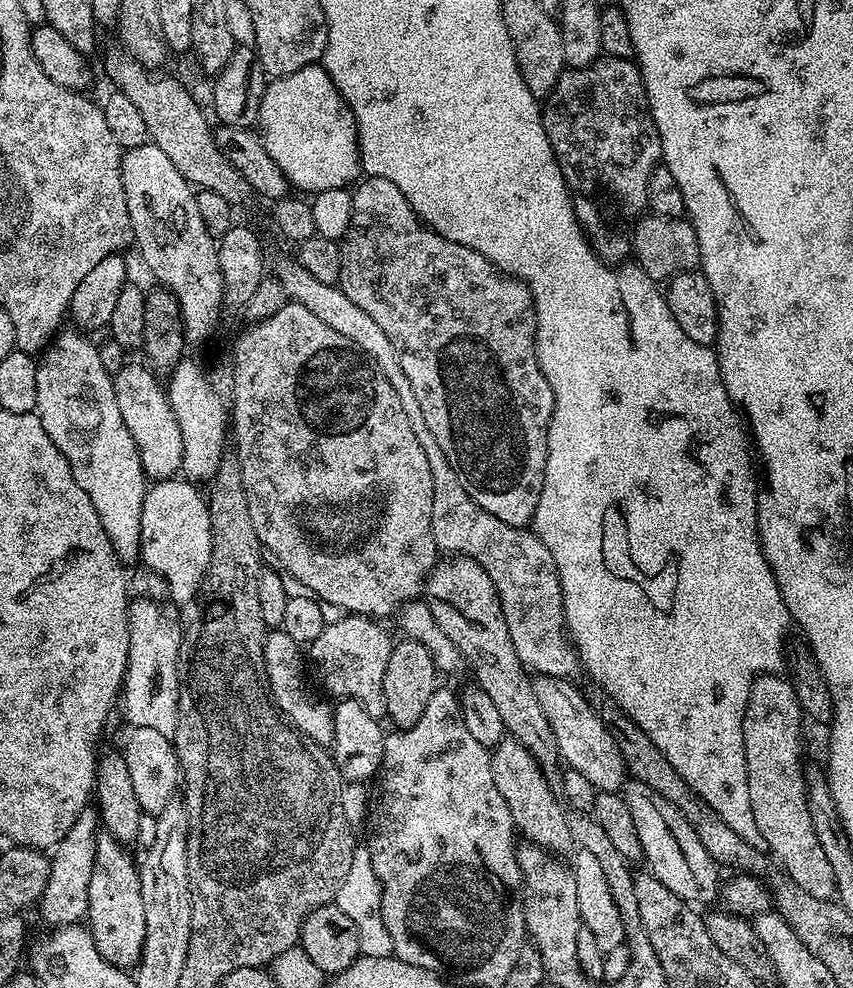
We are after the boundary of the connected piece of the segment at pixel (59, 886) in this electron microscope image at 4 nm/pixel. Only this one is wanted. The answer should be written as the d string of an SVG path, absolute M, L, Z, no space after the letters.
M85 810L70 826L65 836L59 837L50 856L46 890L40 895L38 909L40 916L51 926L80 924L88 915L90 898L90 874L94 874L96 841L98 839L98 816L95 811Z

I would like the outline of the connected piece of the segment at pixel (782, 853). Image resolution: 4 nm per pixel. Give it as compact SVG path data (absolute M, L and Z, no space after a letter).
M765 674L756 677L755 682L752 683L750 698L748 699L746 714L744 715L744 753L746 754L746 770L748 771L748 782L746 785L748 804L752 807L752 824L756 827L757 834L764 839L765 845L763 844L763 847L771 853L775 863L788 873L788 877L793 880L795 884L802 886L802 890L806 890L806 894L814 894L814 898L826 898L827 900L831 900L837 895L834 870L830 868L830 864L826 860L826 853L822 850L822 847L820 847L818 836L814 832L814 825L810 818L810 810L807 808L808 792L807 784L805 783L806 776L802 770L800 773L800 720L802 721L800 703L792 689L791 679L785 678L780 674Z

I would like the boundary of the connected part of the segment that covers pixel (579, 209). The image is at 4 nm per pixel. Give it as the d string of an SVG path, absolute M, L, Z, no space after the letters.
M601 55L590 66L585 68L568 68L558 78L558 82L554 86L554 90L543 101L542 115L544 118L544 129L550 138L550 146L556 155L556 161L560 163L560 169L564 175L564 181L568 183L568 191L572 193L572 205L574 206L574 214L578 218L580 227L584 229L591 246L596 251L597 256L605 262L624 262L630 256L630 244L627 239L612 240L616 236L616 227L619 224L635 222L645 215L648 208L648 183L650 182L650 174L661 163L660 155L660 135L654 126L654 118L652 111L648 108L648 95L644 89L644 80L640 77L640 70L636 67L632 60L623 60L617 56Z

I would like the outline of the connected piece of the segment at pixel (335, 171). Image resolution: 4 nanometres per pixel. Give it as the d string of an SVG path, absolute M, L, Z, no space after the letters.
M323 63L269 79L260 103L258 135L289 185L304 194L348 188L361 179L356 123Z

